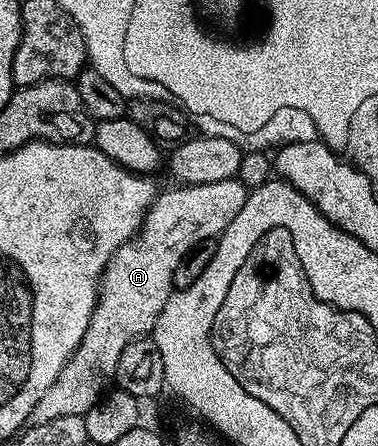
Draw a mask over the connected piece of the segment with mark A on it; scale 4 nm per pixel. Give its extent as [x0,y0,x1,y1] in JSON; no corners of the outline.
[28,178,249,425]

